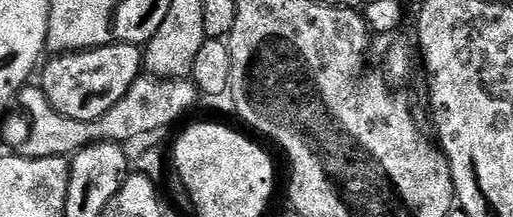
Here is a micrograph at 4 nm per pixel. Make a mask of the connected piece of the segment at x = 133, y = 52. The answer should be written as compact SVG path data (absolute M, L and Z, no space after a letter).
M128 42L100 46L96 50L78 50L51 60L53 62L43 63L44 71L42 66L38 85L55 110L70 120L92 122L102 117L126 96L131 85L142 74L141 47L132 46Z

